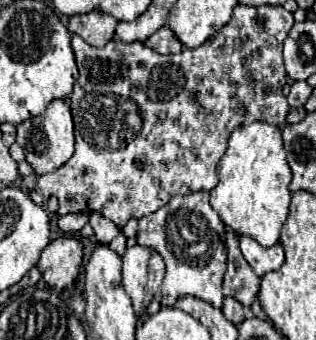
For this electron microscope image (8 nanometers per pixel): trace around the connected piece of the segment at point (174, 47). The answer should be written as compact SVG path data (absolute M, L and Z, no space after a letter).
M168 25L160 27L148 41L146 41L148 47L152 47L154 51L158 53L164 53L164 55L170 55L170 53L180 53L182 51L182 43L178 41L178 37L172 33L172 29Z

